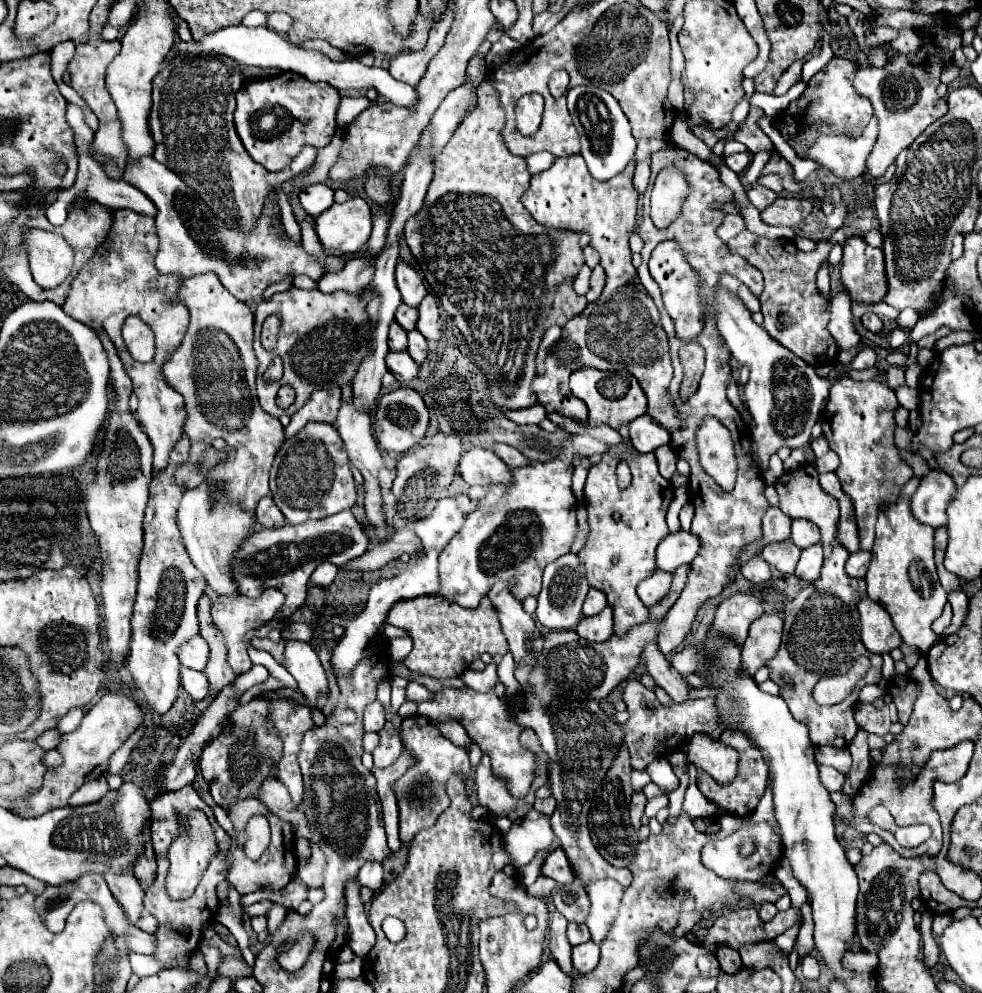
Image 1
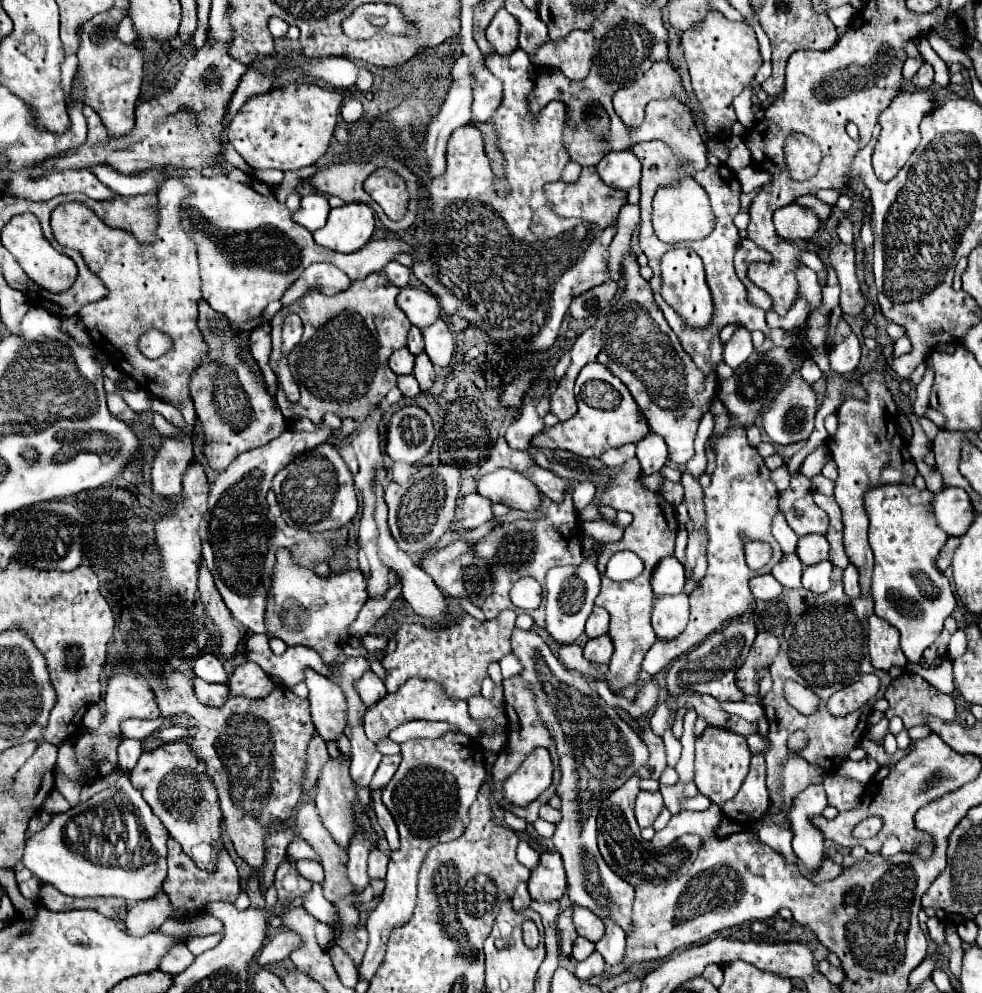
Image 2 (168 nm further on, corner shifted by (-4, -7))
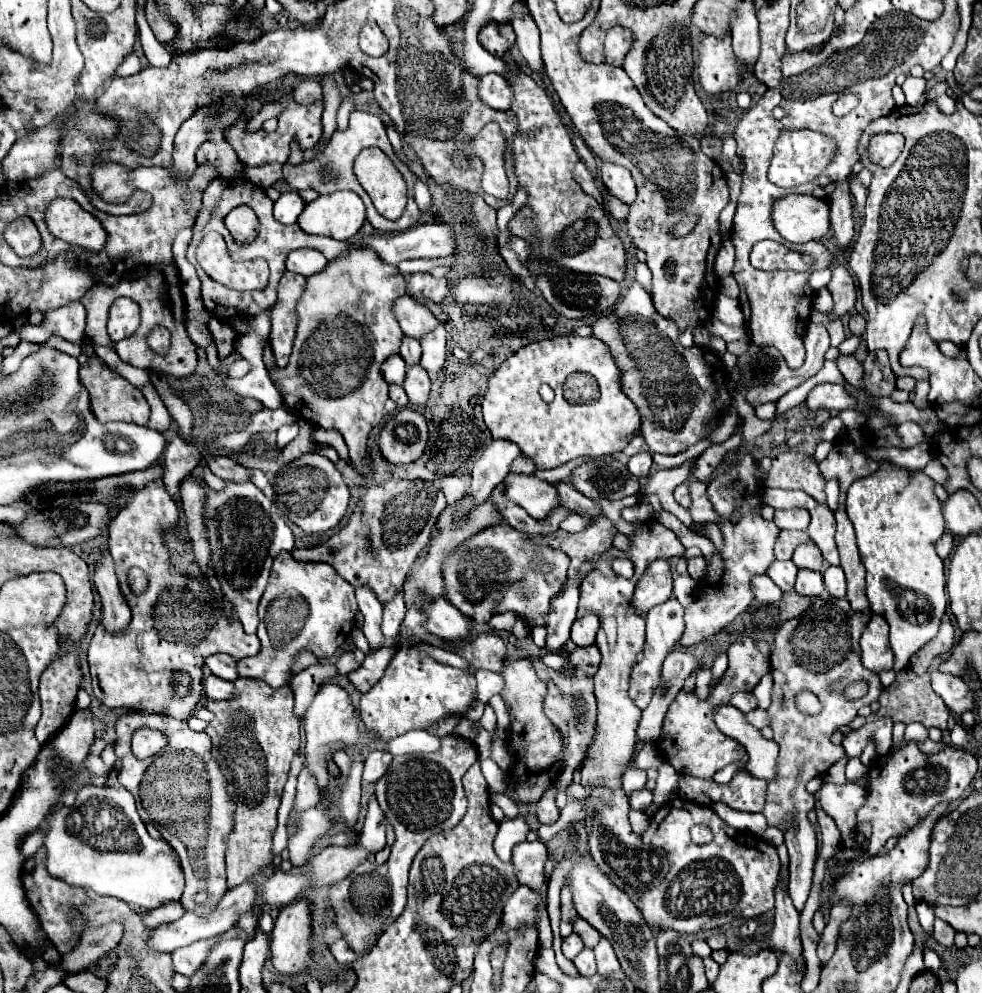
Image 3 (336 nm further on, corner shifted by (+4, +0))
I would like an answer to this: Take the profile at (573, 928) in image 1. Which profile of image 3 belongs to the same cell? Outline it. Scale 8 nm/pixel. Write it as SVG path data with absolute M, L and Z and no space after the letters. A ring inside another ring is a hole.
M570 934L568 938L562 940L562 952L566 958L576 958L580 954L580 950L584 948L584 942L580 942L580 936L578 934Z

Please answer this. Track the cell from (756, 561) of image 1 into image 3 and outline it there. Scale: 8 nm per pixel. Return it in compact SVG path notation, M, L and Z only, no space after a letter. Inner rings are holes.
M754 576L752 578L752 592L754 592L754 598L760 602L760 604L774 604L780 600L782 596L782 590L766 576Z

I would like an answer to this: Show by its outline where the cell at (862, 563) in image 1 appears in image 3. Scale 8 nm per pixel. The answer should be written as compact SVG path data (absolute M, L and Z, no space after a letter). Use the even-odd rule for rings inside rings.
M830 566L824 574L824 584L834 598L844 598L846 596L846 576L840 566Z

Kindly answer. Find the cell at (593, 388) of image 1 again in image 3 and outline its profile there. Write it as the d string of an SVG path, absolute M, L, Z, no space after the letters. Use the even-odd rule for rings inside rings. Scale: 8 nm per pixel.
M556 336L552 340L532 342L520 350L516 350L512 356L506 358L506 362L500 364L500 368L490 376L484 400L482 400L482 412L484 422L490 428L494 438L506 438L520 446L524 454L528 454L538 468L556 468L562 466L578 456L606 456L620 452L628 440L640 434L640 416L632 400L622 392L620 386L620 370L614 364L612 356L608 356L608 346L596 338L580 338L580 336ZM574 372L588 372L596 378L598 388L592 390L590 402L572 404L564 398L562 386L564 380ZM540 384L550 384L556 398L554 402L546 404L540 400L538 388Z

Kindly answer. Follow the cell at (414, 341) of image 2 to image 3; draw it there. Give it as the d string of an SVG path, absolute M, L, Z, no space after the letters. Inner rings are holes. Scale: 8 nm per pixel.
M404 336L402 340L402 346L400 346L400 356L404 358L404 362L410 366L410 364L416 364L420 362L420 342L416 338L410 338L410 336Z

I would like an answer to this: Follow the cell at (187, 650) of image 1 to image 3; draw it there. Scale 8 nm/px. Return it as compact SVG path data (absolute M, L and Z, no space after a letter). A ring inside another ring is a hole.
M214 654L206 658L206 668L208 672L212 672L214 676L222 678L222 680L236 680L236 660L228 654Z

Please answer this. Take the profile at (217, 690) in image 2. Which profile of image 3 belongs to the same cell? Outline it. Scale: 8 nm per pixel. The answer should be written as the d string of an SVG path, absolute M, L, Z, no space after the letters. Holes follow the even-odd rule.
M212 674L204 676L204 694L210 700L224 700L224 698L232 698L232 694L236 694L232 682L228 680L220 680Z

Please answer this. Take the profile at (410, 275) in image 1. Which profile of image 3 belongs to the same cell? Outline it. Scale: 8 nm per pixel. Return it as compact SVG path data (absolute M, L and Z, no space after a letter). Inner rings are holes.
M410 294L396 298L396 302L392 304L392 312L402 332L412 338L422 338L428 330L438 326L436 316L426 306L416 302L416 298L412 298Z

